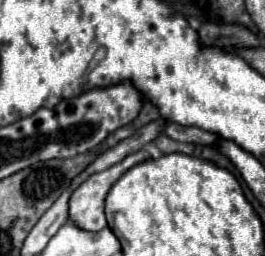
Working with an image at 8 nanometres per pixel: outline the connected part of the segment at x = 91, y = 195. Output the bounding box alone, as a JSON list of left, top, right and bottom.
[69,149,151,231]

